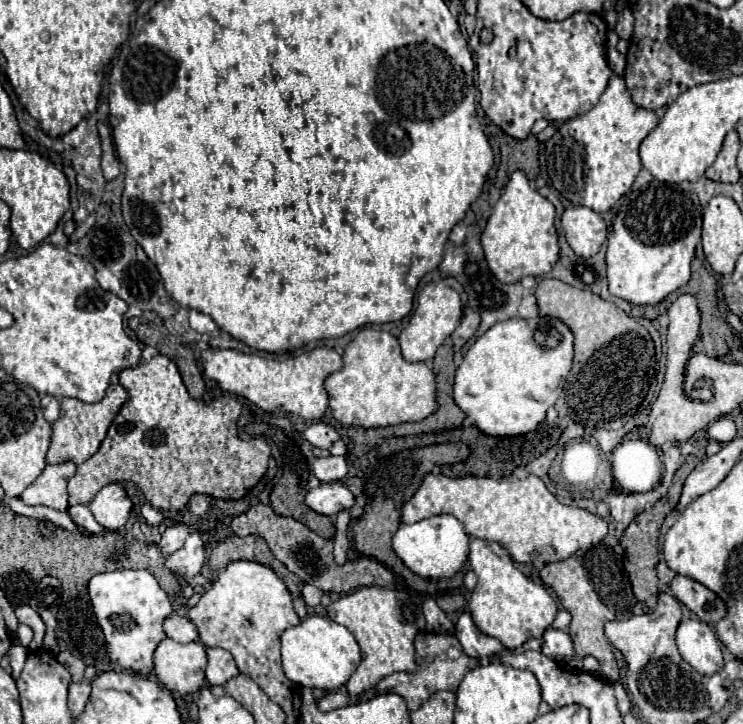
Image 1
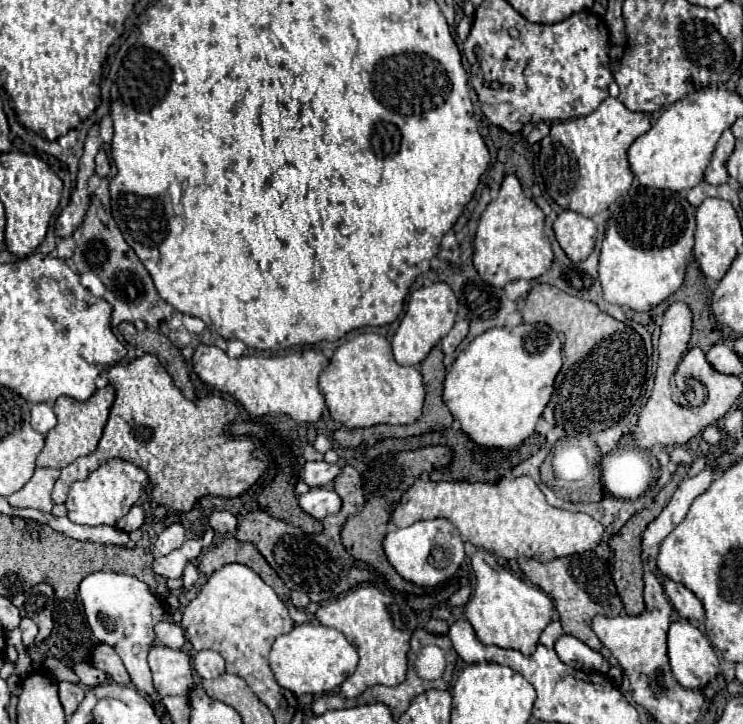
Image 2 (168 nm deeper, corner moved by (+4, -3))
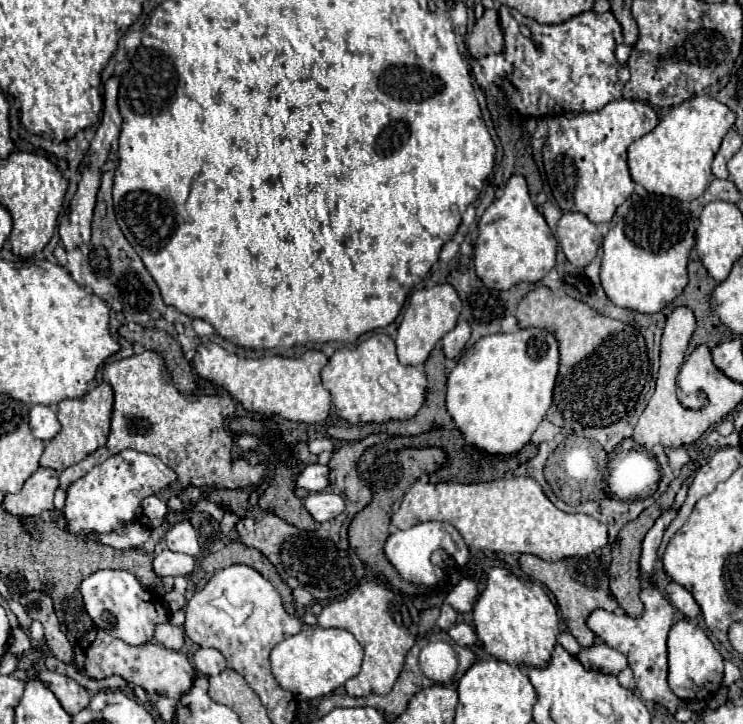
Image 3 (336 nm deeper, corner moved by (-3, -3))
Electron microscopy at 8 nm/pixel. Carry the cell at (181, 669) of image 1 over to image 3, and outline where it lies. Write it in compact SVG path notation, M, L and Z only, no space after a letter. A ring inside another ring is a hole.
M91 628L75 644L75 668L95 680L103 680L111 674L119 674L127 682L141 686L147 694L157 694L157 696L161 694L175 700L179 700L179 696L183 696L183 692L187 692L187 688L191 688L195 680L195 668L185 654L171 652L155 642L129 646L101 628Z

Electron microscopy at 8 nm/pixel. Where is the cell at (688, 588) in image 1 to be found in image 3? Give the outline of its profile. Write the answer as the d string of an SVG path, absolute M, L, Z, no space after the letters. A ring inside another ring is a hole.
M669 582L667 588L665 588L665 596L667 596L667 600L669 600L677 610L681 610L687 618L697 618L697 616L701 614L701 610L699 610L695 598L691 596L691 592L685 590L685 588L679 586L679 584Z

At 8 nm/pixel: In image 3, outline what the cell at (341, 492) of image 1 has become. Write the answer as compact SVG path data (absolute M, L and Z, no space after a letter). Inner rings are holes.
M323 490L323 492L309 494L305 500L305 508L317 522L327 522L345 510L345 502L335 492Z

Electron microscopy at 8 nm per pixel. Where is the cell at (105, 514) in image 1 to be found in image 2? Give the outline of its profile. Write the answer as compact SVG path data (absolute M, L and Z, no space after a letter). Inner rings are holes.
M108 460L104 466L92 472L88 480L72 484L66 500L68 518L76 524L86 524L86 526L102 526L102 524L112 526L116 520L128 514L128 510L136 504L146 484L148 484L148 476L142 468L136 468L134 464L128 464L124 460Z

